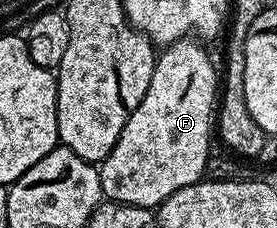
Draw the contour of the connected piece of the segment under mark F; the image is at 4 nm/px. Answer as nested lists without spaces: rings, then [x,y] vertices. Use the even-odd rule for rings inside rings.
[[[194,39],[173,41],[171,45],[165,46],[157,54],[156,64],[152,71],[152,83],[148,83],[148,91],[144,91],[144,99],[140,99],[140,103],[136,107],[136,111],[132,111],[128,123],[124,123],[124,131],[120,131],[120,139],[116,139],[116,147],[112,147],[110,154],[100,163],[98,174],[100,175],[100,183],[102,184],[102,195],[106,201],[118,201],[121,205],[138,205],[141,209],[153,210],[155,207],[161,205],[164,199],[168,199],[168,195],[180,191],[180,187],[188,187],[203,180],[206,172],[206,160],[212,156],[210,133],[212,137],[212,126],[216,121],[216,102],[220,97],[220,73],[219,70],[218,73],[214,70],[213,59],[197,44],[201,45]]]

